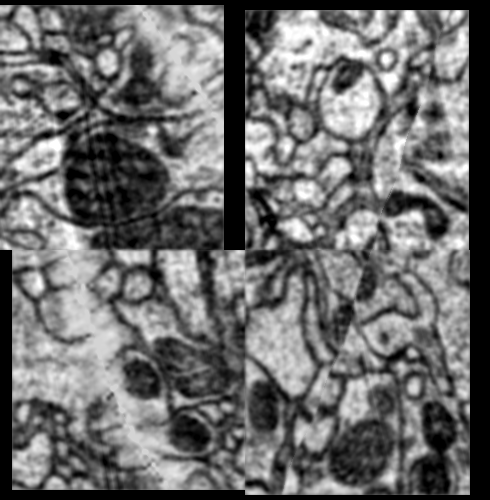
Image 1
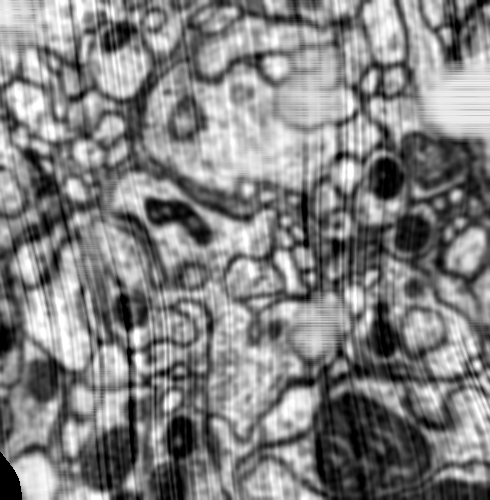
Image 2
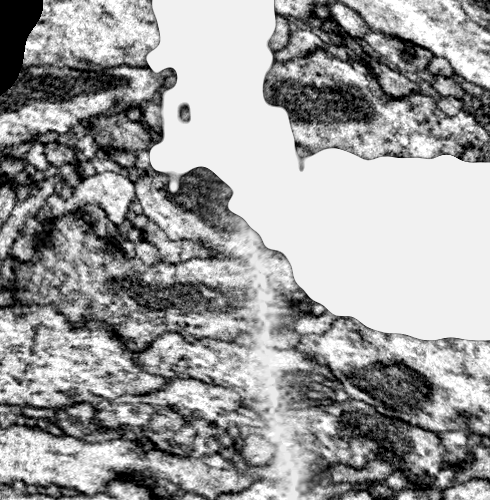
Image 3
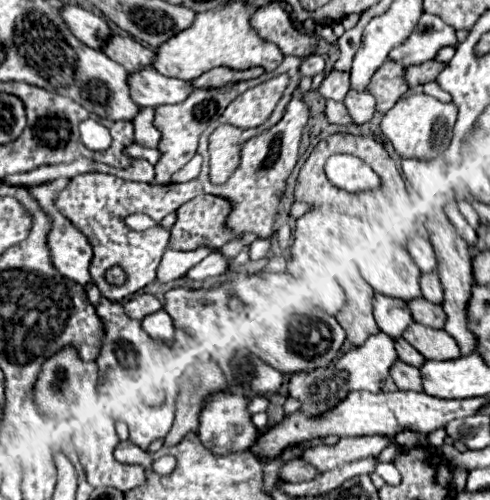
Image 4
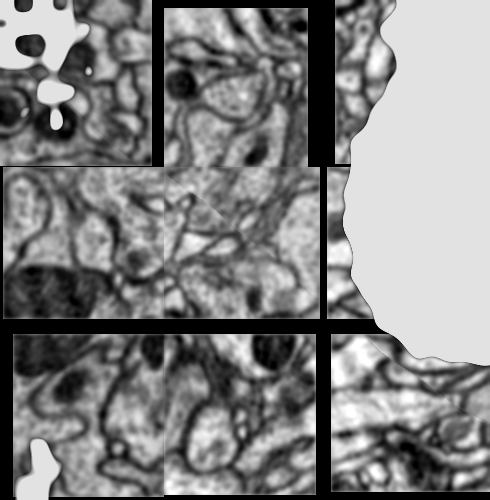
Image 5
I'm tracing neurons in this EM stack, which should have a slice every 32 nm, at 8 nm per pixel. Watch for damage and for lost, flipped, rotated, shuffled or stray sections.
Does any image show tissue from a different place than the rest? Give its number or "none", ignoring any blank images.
3

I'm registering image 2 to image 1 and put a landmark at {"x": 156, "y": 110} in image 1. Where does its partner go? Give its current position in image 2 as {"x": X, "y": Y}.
{"x": 402, "y": 370}

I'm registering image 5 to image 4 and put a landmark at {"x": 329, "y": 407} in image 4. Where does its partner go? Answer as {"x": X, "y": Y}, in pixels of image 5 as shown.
{"x": 299, "y": 411}

